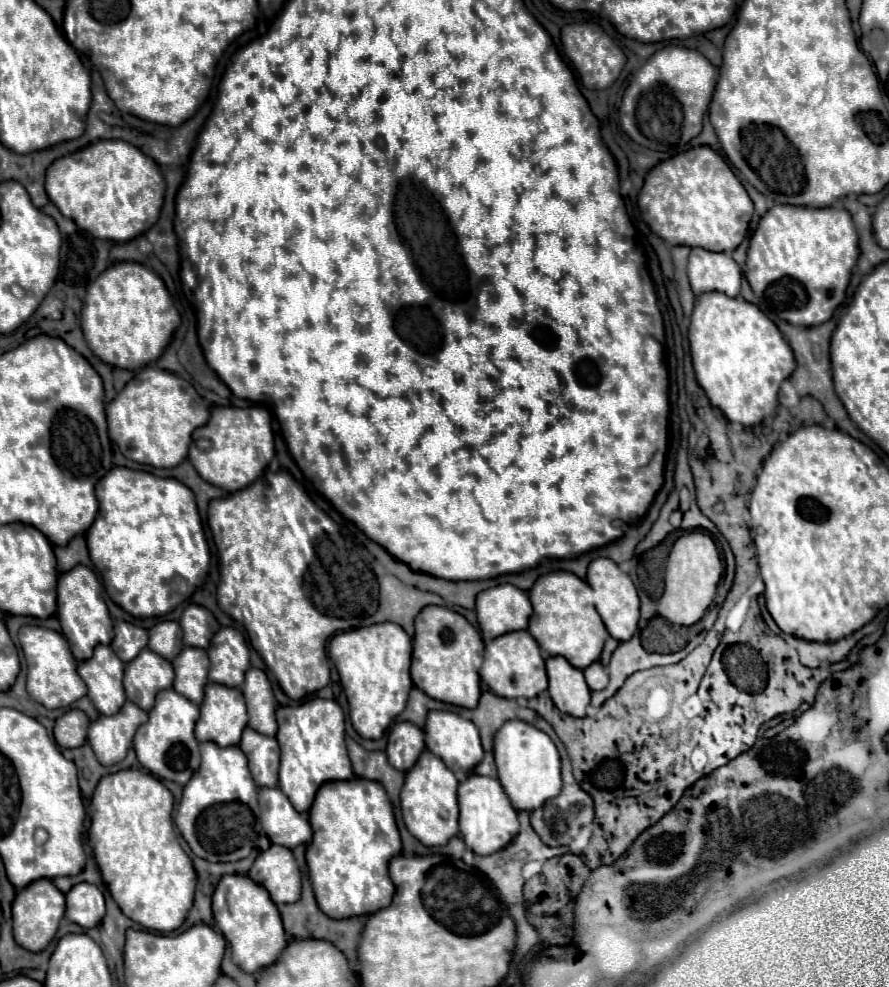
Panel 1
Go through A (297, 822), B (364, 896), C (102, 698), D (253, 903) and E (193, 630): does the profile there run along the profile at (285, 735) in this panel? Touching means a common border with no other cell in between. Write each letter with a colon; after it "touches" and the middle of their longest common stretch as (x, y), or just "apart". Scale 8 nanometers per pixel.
A: touches (291, 801)
B: touches (323, 784)
C: apart
D: apart
E: apart

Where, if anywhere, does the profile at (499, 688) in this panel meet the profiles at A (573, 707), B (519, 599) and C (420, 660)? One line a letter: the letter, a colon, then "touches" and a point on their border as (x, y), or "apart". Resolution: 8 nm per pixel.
A: touches (546, 672)
B: touches (506, 632)
C: touches (480, 666)

